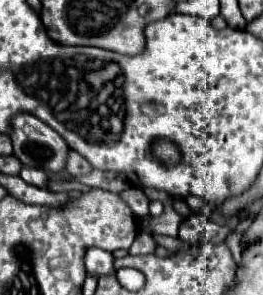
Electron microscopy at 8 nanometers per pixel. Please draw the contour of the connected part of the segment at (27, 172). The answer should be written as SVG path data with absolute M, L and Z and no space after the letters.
M22 168L20 178L28 184L34 184L34 186L46 186L46 182L48 182L46 172L38 170L38 168Z

